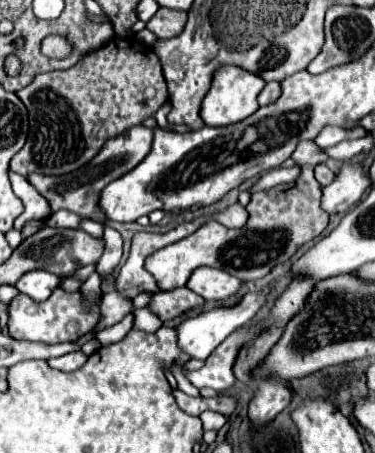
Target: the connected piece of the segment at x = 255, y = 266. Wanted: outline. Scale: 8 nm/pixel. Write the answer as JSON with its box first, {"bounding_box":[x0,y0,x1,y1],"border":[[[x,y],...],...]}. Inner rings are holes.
{"bounding_box":[146,140,328,291],"border":[[[313,140],[301,141],[292,158],[302,169],[300,177],[294,183],[278,185],[274,189],[266,189],[251,195],[246,210],[250,213],[248,221],[242,229],[228,229],[218,221],[208,221],[190,237],[172,243],[154,251],[146,259],[146,271],[156,279],[160,291],[170,291],[188,283],[190,275],[198,267],[216,267],[232,273],[242,281],[262,279],[272,271],[278,263],[288,261],[298,247],[316,239],[328,225],[328,213],[320,207],[320,185],[314,179],[314,167],[318,163],[326,163],[328,155]]]}

